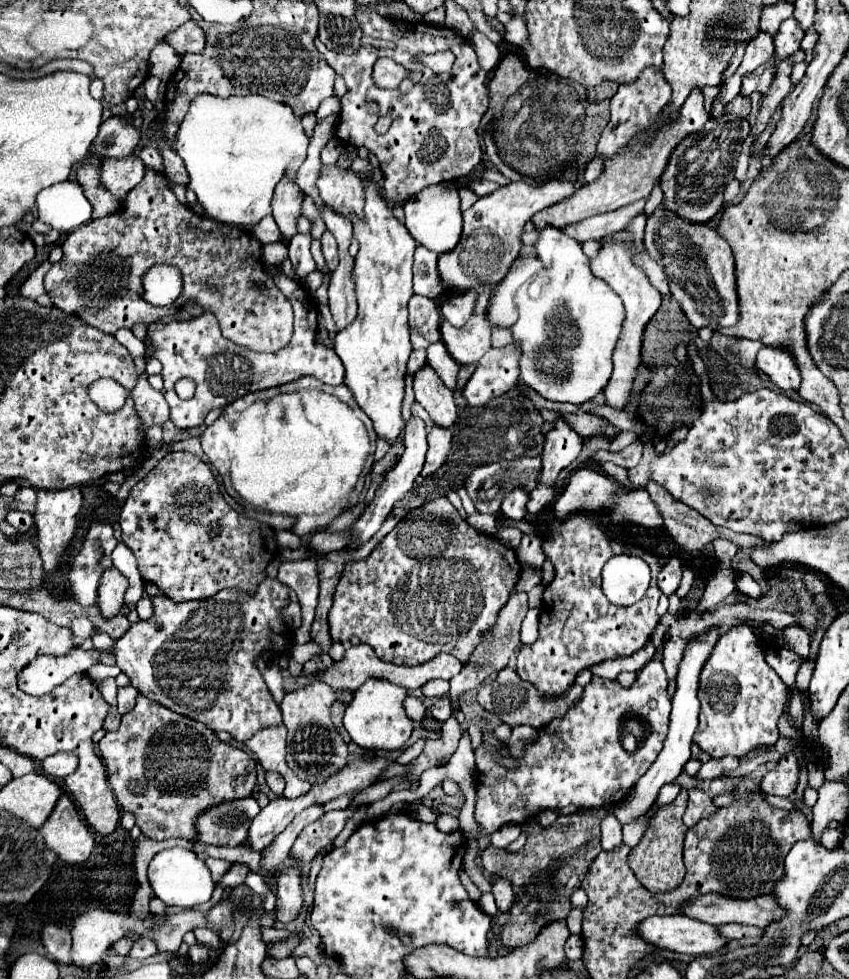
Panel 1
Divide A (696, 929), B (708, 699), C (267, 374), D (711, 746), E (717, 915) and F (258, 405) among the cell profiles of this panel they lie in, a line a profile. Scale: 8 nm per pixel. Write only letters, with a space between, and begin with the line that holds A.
A
B D
C
E
F

